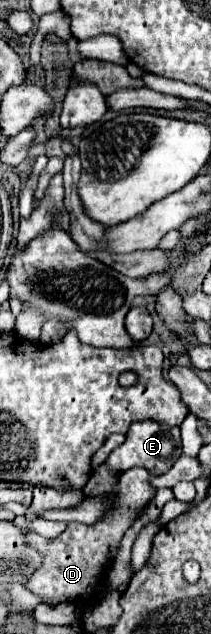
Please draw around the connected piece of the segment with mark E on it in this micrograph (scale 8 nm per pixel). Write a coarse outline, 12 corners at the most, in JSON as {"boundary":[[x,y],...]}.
{"boundary":[[137,421],[107,465],[167,473],[181,457],[179,427]]}

